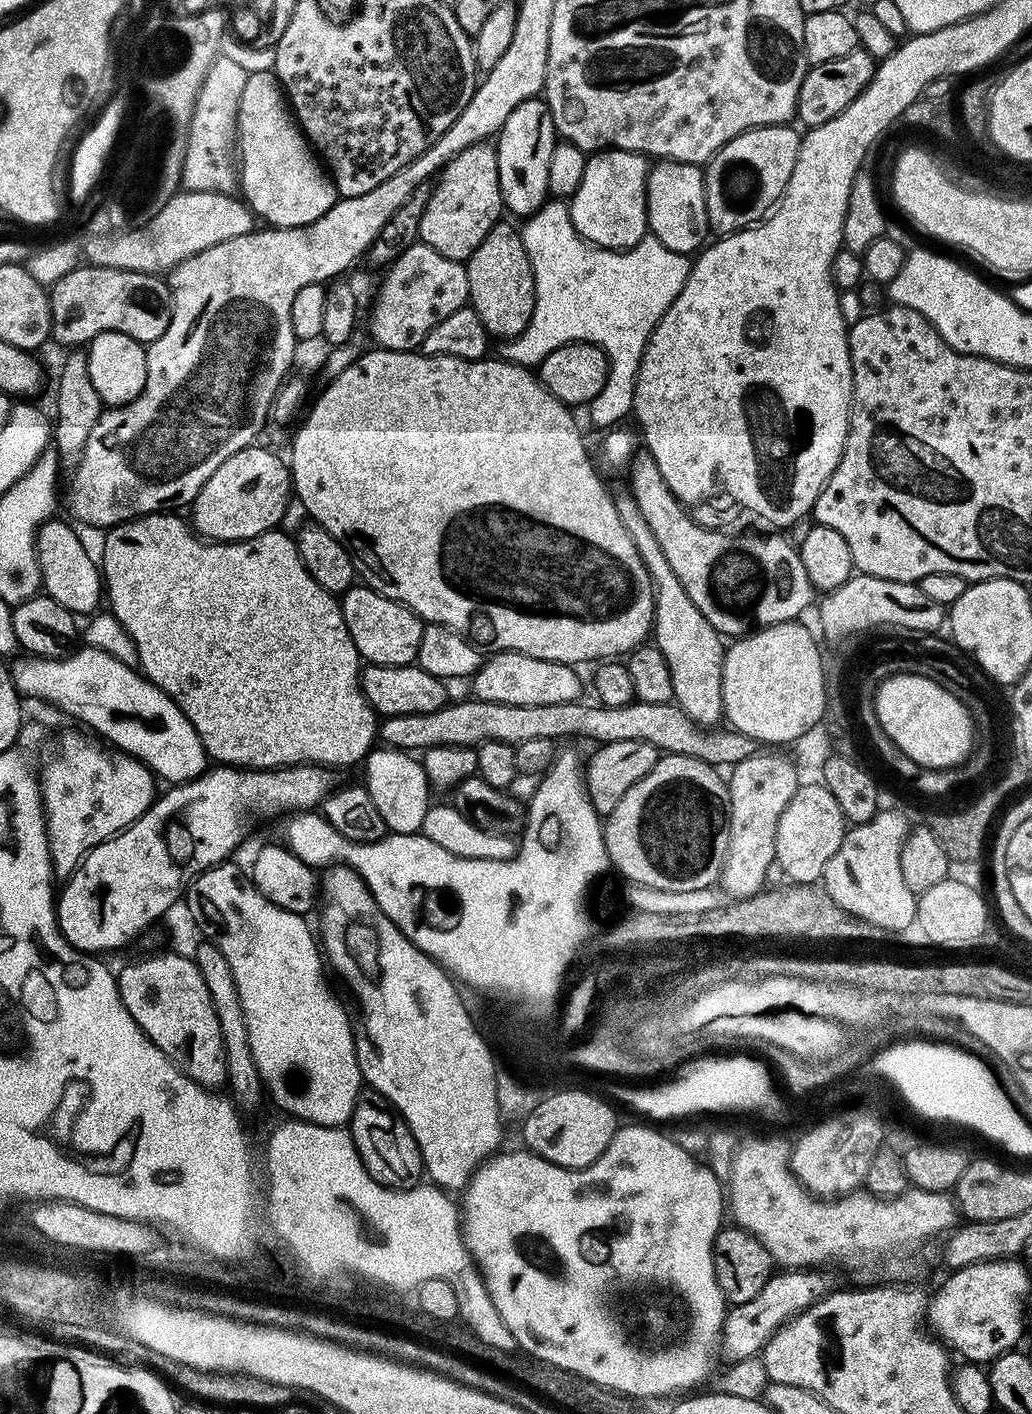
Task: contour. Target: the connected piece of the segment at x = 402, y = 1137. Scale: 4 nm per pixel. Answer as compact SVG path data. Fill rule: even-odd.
M361 1091L350 1121L352 1141L364 1169L387 1188L414 1188L425 1175L424 1159L410 1126L381 1092ZM421 1176L421 1177L420 1177Z

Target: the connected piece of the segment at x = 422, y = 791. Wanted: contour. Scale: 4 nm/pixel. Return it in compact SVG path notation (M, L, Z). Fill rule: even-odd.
M380 746L368 753L363 768L368 793L374 798L374 806L378 806L378 814L382 814L389 833L419 833L430 807L430 785L423 763L415 755Z

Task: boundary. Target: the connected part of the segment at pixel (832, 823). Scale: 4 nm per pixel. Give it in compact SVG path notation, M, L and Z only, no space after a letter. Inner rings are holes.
M801 783L796 789L794 798L782 810L782 818L778 822L776 835L776 864L789 876L793 885L815 884L826 870L826 862L834 858L834 854L842 846L846 821L838 802L834 802L834 794L825 788L823 783Z

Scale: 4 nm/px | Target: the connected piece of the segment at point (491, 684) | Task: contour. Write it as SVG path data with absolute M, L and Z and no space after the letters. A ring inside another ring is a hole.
M493 651L470 678L471 695L477 700L489 700L510 706L554 706L575 704L581 699L580 676L570 664L543 660L521 652Z

